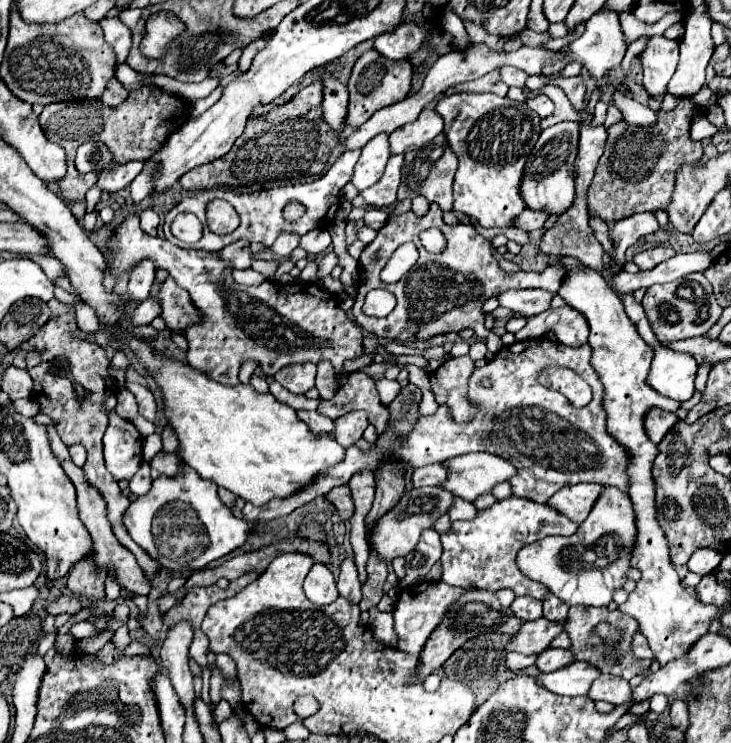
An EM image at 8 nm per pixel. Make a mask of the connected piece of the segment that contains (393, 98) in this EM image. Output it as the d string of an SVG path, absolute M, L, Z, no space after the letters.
M367 50L359 56L359 60L353 66L351 78L349 78L349 112L347 112L347 124L353 128L359 128L363 122L367 122L377 110L395 104L403 100L411 90L411 78L413 78L413 66L405 60L389 60L383 58L377 50Z

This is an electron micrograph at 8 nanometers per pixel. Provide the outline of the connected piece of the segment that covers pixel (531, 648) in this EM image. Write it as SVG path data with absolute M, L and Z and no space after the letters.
M537 618L531 622L525 622L507 644L507 650L515 650L521 654L539 654L545 648L549 648L551 640L557 638L565 628L565 622L551 622L547 618Z

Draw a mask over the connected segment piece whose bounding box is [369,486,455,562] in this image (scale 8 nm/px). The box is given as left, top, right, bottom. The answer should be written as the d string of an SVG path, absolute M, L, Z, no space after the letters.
M443 486L413 488L411 492L405 492L403 498L399 500L399 504L395 506L395 510L387 512L387 516L383 516L375 524L375 528L369 534L369 544L373 544L375 550L379 552L379 556L383 556L387 562L391 562L395 556L407 556L417 546L421 532L427 528L433 528L437 518L447 514L453 500L455 500L455 494L445 490Z

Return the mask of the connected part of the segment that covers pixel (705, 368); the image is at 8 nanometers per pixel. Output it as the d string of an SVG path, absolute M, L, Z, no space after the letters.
M703 363L702 365L698 366L697 376L695 379L696 391L703 392L703 390L705 389L709 372L710 372L710 366L708 363Z

